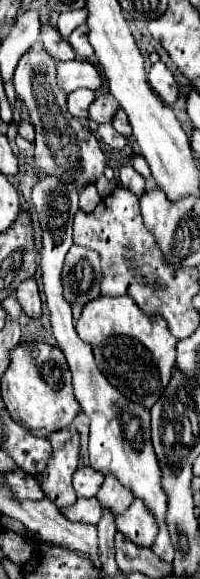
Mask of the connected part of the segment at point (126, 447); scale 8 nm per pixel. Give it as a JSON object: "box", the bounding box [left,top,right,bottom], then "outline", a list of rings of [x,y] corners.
{"box":[32,177,174,563],"outline":[[[44,177],[32,187],[32,203],[36,209],[36,215],[40,219],[44,237],[42,237],[42,259],[40,259],[40,269],[42,269],[42,279],[44,279],[44,293],[46,293],[46,303],[50,309],[50,319],[52,319],[52,333],[58,341],[58,347],[66,355],[68,367],[72,371],[74,379],[74,393],[76,399],[82,407],[82,411],[90,417],[90,467],[102,475],[116,475],[116,479],[132,491],[134,497],[142,499],[148,507],[148,511],[156,517],[158,521],[158,537],[152,545],[152,551],[166,563],[172,563],[174,559],[174,547],[170,543],[168,527],[166,527],[166,511],[168,511],[168,497],[164,495],[162,487],[162,469],[158,463],[158,457],[152,447],[150,439],[150,413],[138,405],[120,395],[116,387],[112,387],[102,371],[96,367],[92,347],[84,343],[74,329],[72,321],[72,309],[62,297],[62,285],[60,285],[60,271],[64,257],[68,249],[72,247],[72,233],[66,233],[66,199],[64,195],[60,197],[60,181],[56,177]]]}

